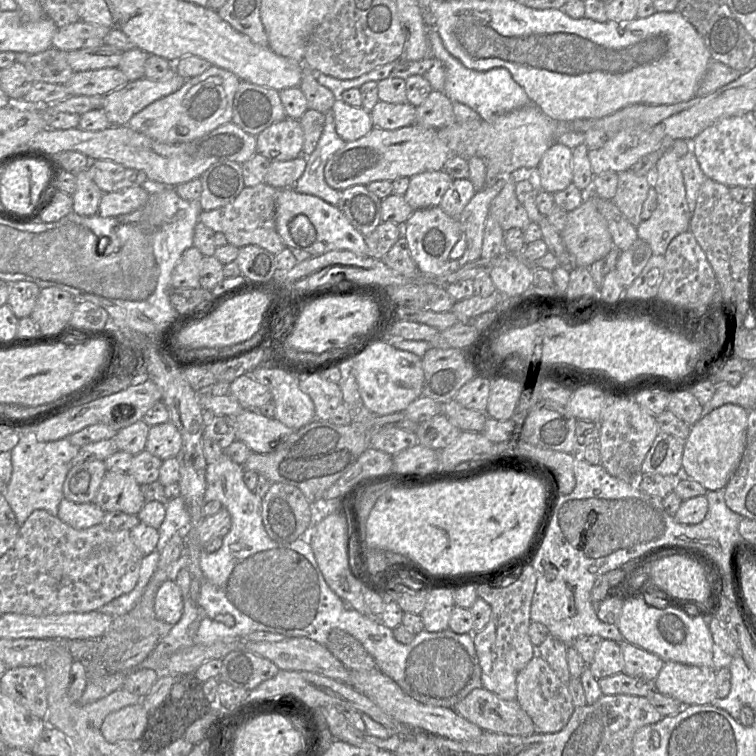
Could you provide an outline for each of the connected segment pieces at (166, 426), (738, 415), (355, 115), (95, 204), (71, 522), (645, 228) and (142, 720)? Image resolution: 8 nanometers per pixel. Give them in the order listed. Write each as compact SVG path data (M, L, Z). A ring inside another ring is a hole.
M170 421L149 428L145 449L152 455L166 460L176 457L182 447L177 427Z
M725 404L702 416L692 425L690 434L684 442L683 476L699 482L707 491L725 488L744 455L748 412L748 409L740 405Z
M336 98L331 108L334 115L335 130L345 141L355 141L373 128L370 112L362 107L354 107Z
M89 166L76 174L76 189L72 194L72 211L81 216L97 214L103 192L91 178Z
M63 498L57 517L71 527L83 530L101 524L105 513L94 502L75 503Z
M672 148L665 149L664 154L656 163L658 180L654 188L657 192L657 208L648 220L642 221L636 227L638 238L650 245L653 255L664 255L671 241L690 229L693 214L689 210L686 199L683 173L679 166L680 158Z
M142 702L124 707L104 719L101 732L110 743L122 740L139 741L145 733L148 716Z

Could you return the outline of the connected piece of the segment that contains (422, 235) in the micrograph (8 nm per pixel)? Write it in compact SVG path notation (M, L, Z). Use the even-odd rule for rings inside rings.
M504 178L492 187L477 191L458 218L451 218L439 206L413 210L405 223L405 238L410 255L421 273L447 275L481 257L485 221L489 215L490 204L503 185ZM461 237L464 239L464 252L460 258L451 258L451 250Z

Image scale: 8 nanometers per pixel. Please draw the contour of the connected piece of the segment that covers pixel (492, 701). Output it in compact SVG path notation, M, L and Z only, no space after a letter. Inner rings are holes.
M482 687L472 690L453 709L483 731L520 736L535 733L532 719L516 700L503 700Z

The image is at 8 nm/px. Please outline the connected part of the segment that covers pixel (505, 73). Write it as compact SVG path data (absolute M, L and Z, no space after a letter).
M428 28L428 40L431 56L442 62L446 72L444 94L453 102L457 101L474 110L483 121L531 104L524 89L514 81L510 72L503 67L492 68L488 71L477 71L466 68L454 58L444 47L441 38L434 28Z

